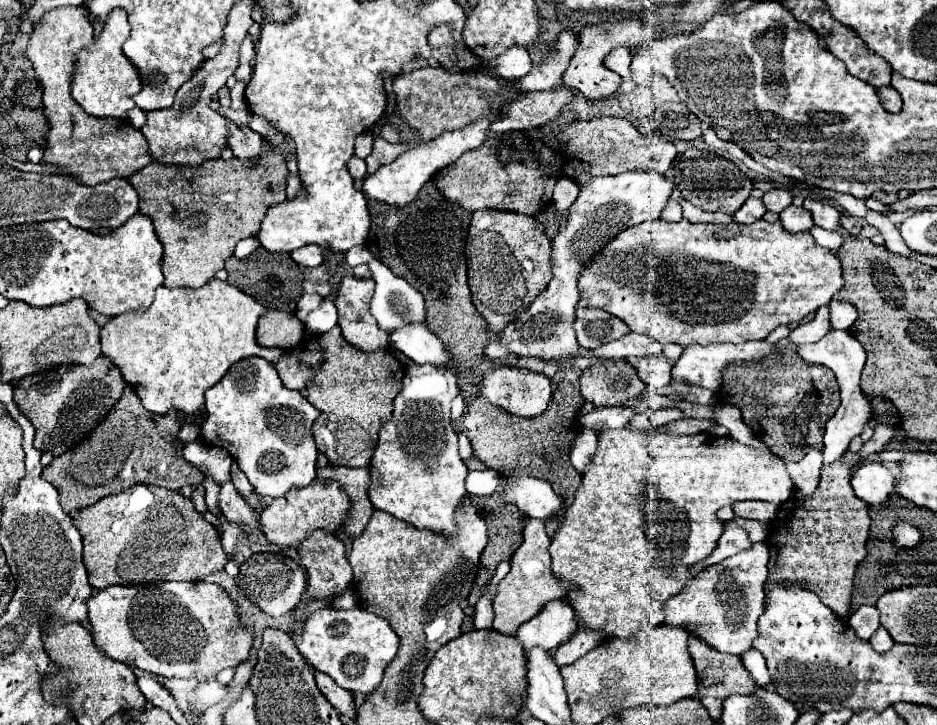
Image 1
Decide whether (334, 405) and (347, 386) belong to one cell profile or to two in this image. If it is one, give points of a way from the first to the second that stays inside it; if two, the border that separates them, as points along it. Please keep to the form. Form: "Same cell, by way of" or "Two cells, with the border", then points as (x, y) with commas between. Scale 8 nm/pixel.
Same cell, by way of (335, 393)

